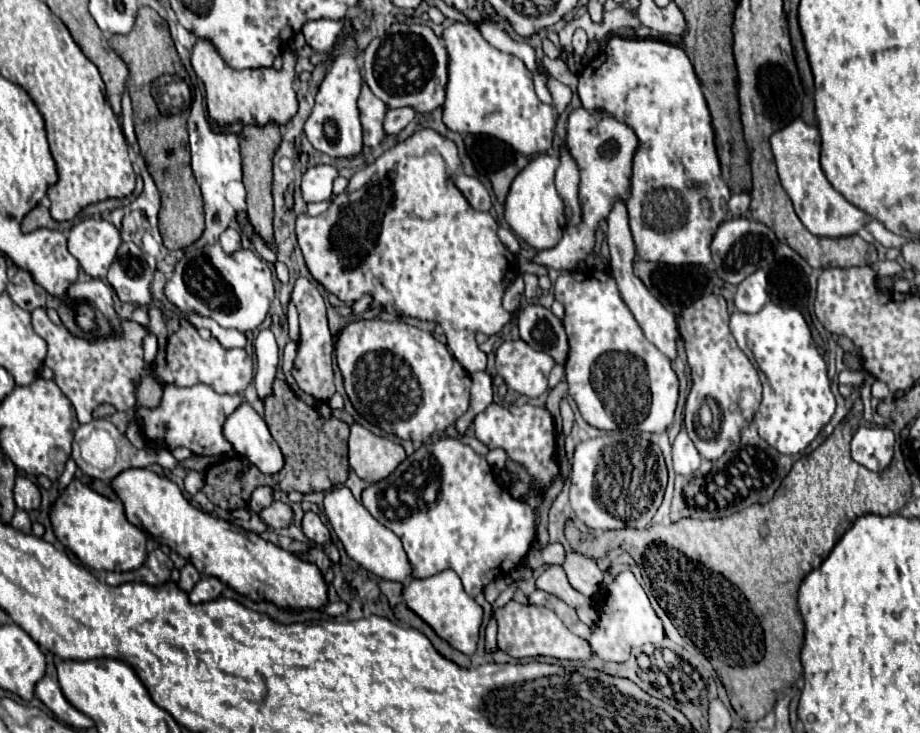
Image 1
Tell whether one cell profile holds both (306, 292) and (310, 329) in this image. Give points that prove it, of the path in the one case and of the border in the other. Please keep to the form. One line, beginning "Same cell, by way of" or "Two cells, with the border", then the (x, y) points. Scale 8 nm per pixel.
Same cell, by way of (312, 311)

